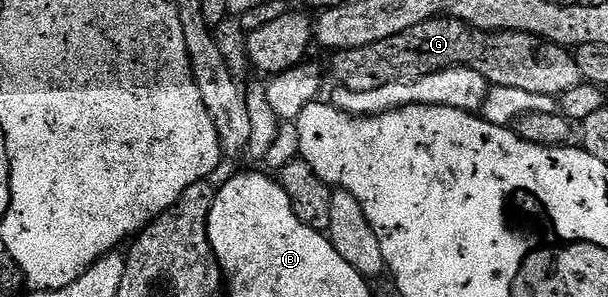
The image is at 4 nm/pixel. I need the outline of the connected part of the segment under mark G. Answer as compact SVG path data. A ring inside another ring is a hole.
M436 16L421 24L413 24L413 28L397 32L397 36L386 38L377 44L338 51L332 57L335 58L331 62L332 76L340 82L343 90L351 90L354 94L373 92L377 88L385 88L385 84L419 82L425 76L433 76L443 70L454 70L457 66L467 66L476 70L491 86L521 88L525 92L552 96L560 96L585 82L572 51L558 42L549 42L537 34L523 34L520 30L479 30L476 26L463 22L458 16L443 17Z

